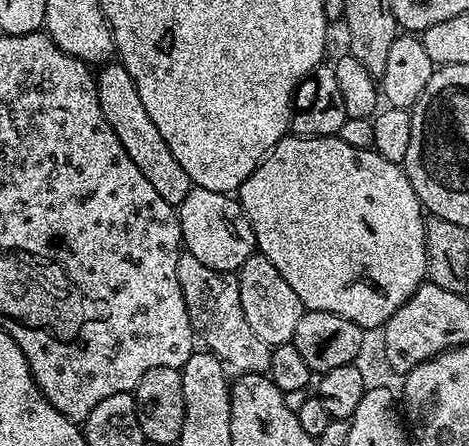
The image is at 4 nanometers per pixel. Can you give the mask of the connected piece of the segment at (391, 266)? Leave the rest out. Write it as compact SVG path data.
M289 134L268 151L264 161L252 171L250 178L242 182L238 190L240 209L246 214L246 218L252 224L254 238L259 255L270 258L274 262L274 270L286 278L290 285L290 290L298 294L298 298L303 302L305 309L309 312L329 312L338 314L342 318L350 318L359 328L365 330L383 329L384 324L392 317L394 310L402 306L418 290L418 286L425 283L428 267L426 266L426 238L424 237L424 226L426 223L426 213L421 204L418 194L414 194L414 186L410 186L410 178L404 173L401 165L390 162L382 158L375 150L367 148L358 150L354 146L346 146L339 135L335 136L298 136Z

